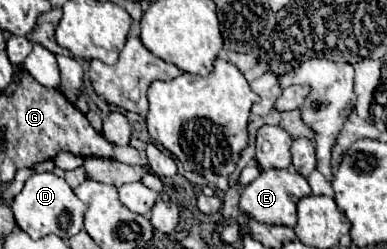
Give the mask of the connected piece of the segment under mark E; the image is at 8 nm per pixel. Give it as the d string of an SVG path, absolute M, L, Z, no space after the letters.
M271 168L271 170L263 170L249 186L243 188L239 208L243 214L249 214L257 222L283 224L293 228L297 224L297 202L309 194L311 194L311 186L293 168L285 168L285 170Z

